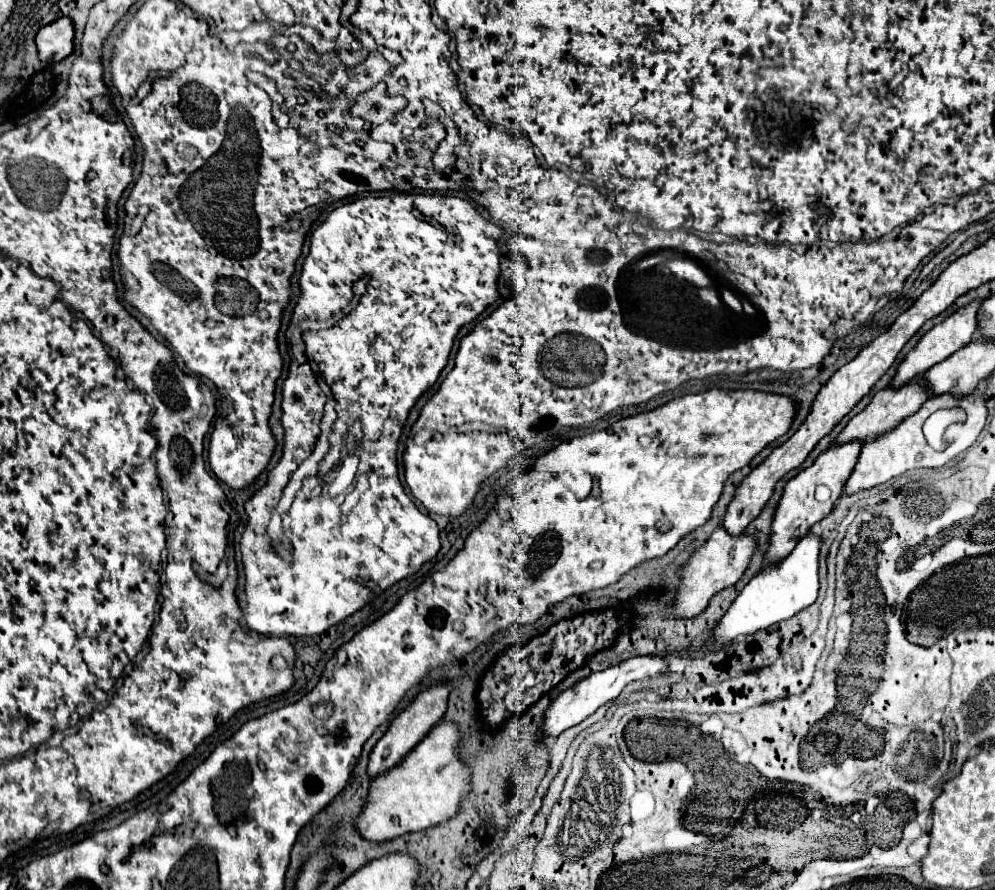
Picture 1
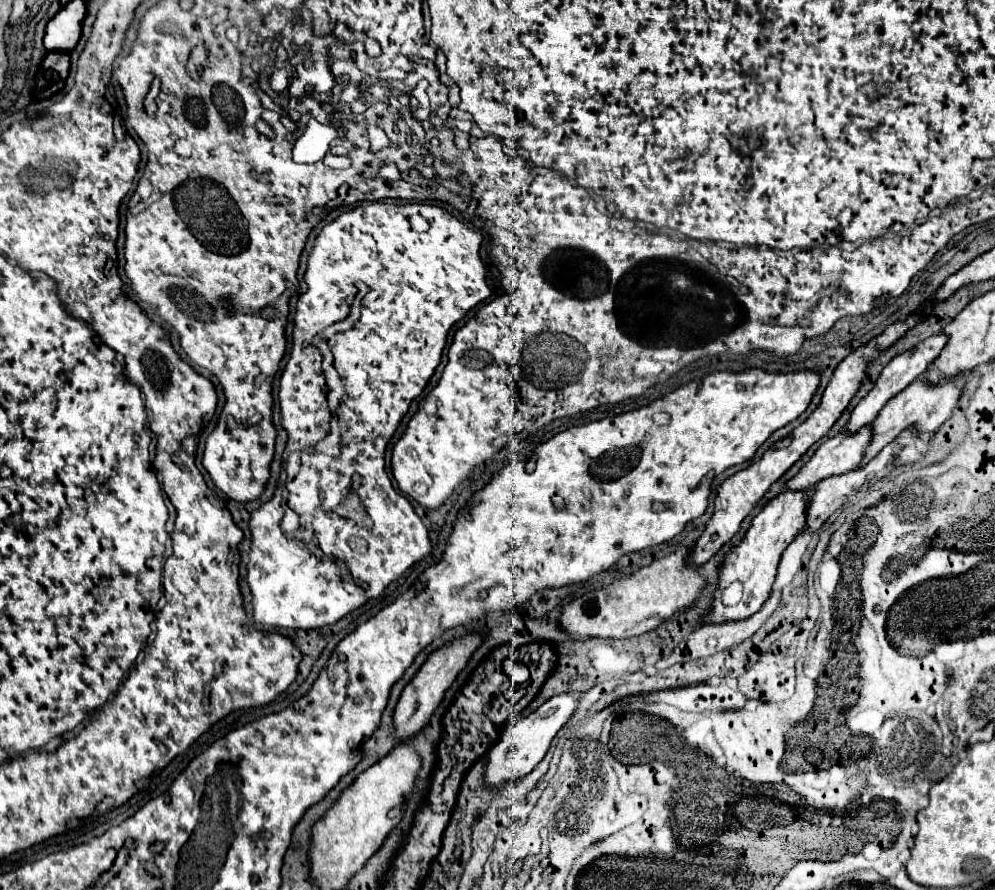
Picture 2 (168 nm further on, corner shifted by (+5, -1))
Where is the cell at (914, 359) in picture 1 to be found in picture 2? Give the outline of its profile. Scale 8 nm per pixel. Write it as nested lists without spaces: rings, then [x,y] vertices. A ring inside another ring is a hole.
[[[939,332],[939,334],[929,336],[927,340],[919,342],[913,350],[907,350],[907,352],[895,356],[895,358],[883,368],[883,372],[881,372],[881,376],[877,378],[873,390],[871,390],[871,392],[869,392],[857,406],[855,406],[855,410],[851,412],[851,418],[849,418],[849,422],[847,422],[845,428],[847,428],[849,432],[855,432],[855,430],[859,430],[861,426],[873,422],[873,418],[877,418],[879,410],[881,410],[881,408],[883,408],[895,394],[899,394],[899,392],[901,392],[903,388],[907,388],[913,380],[917,380],[921,374],[927,372],[929,364],[933,364],[933,362],[939,358],[939,354],[941,354],[941,350],[945,348],[947,342],[949,342],[949,336],[945,336],[943,332]]]

